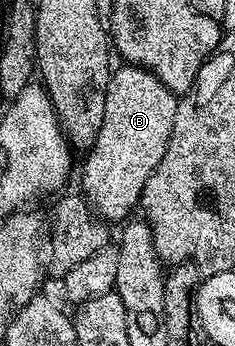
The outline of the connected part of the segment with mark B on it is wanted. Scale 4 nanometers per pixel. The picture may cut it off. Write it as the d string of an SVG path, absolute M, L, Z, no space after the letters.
M123 64L112 69L105 92L105 112L96 142L83 166L82 197L86 205L108 224L132 217L131 209L140 205L145 180L153 176L165 156L179 98L153 72L143 66Z

